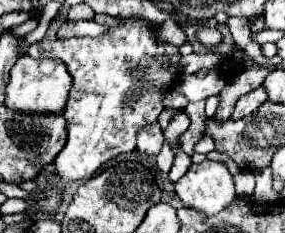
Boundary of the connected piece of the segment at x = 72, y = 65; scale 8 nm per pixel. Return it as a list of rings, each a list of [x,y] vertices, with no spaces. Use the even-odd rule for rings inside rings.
[[[130,17],[130,19],[120,19],[118,27],[110,29],[106,35],[100,35],[100,37],[74,37],[64,41],[42,39],[28,47],[28,55],[34,59],[44,59],[44,57],[60,59],[64,61],[64,65],[68,67],[68,73],[72,75],[72,91],[68,93],[68,103],[64,107],[64,117],[68,121],[68,141],[54,163],[54,167],[58,169],[56,183],[48,183],[36,197],[36,211],[52,217],[58,213],[58,207],[62,201],[62,185],[66,181],[86,181],[106,161],[114,159],[116,155],[134,151],[138,131],[158,121],[158,115],[164,109],[162,97],[166,89],[174,87],[176,77],[180,77],[180,65],[178,65],[180,53],[178,53],[178,47],[156,41],[154,25],[150,21],[140,17]]]

